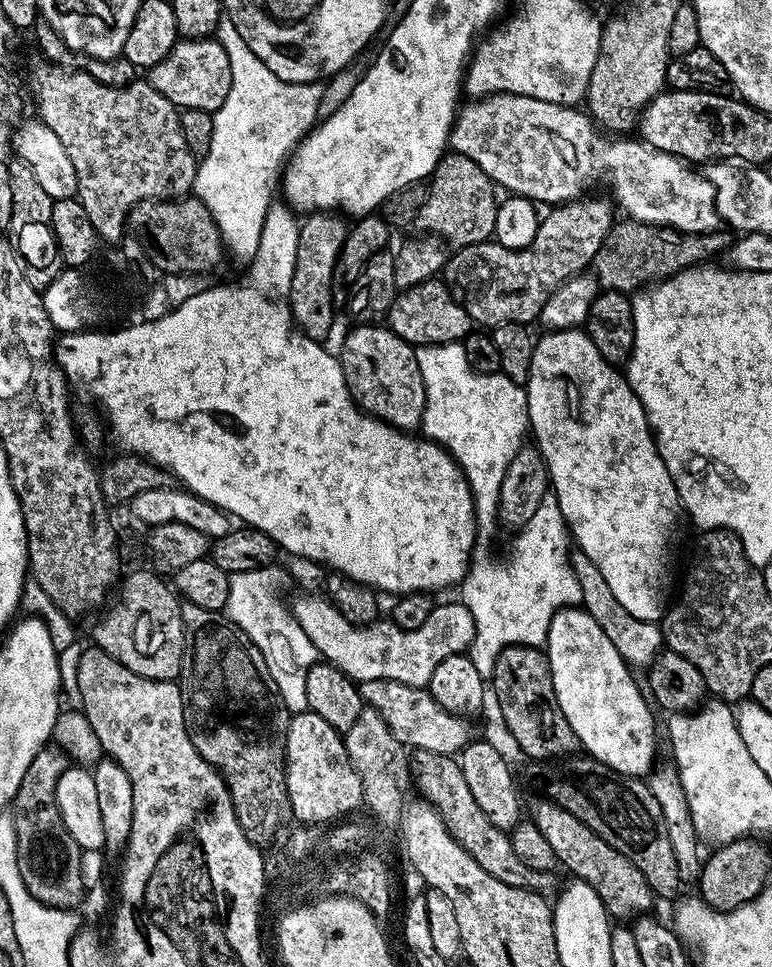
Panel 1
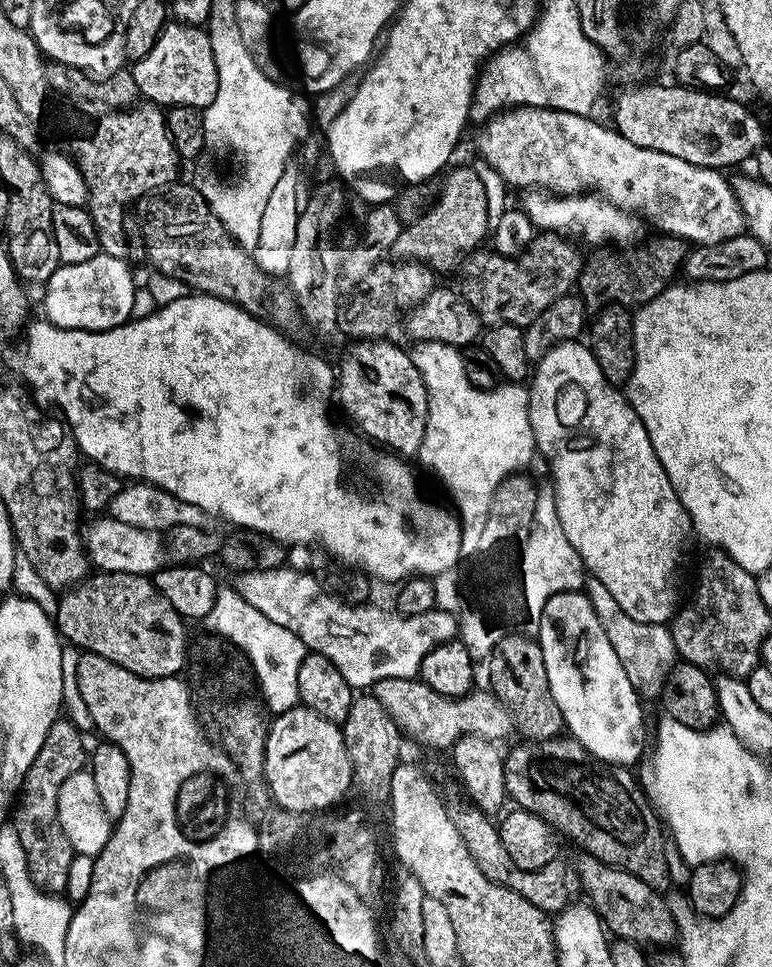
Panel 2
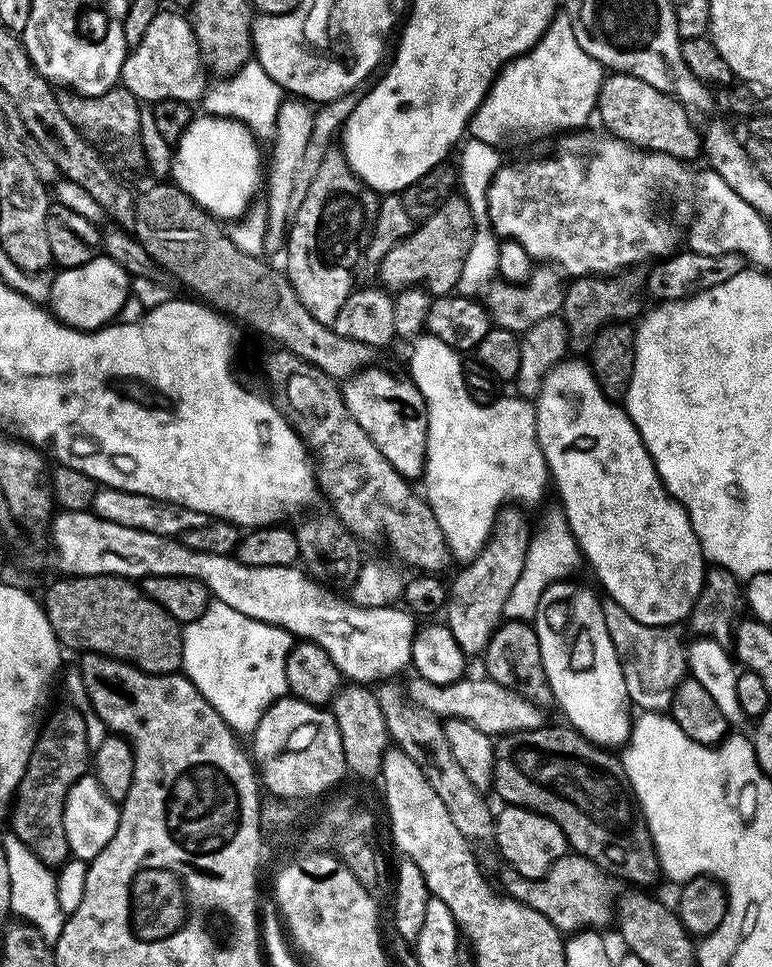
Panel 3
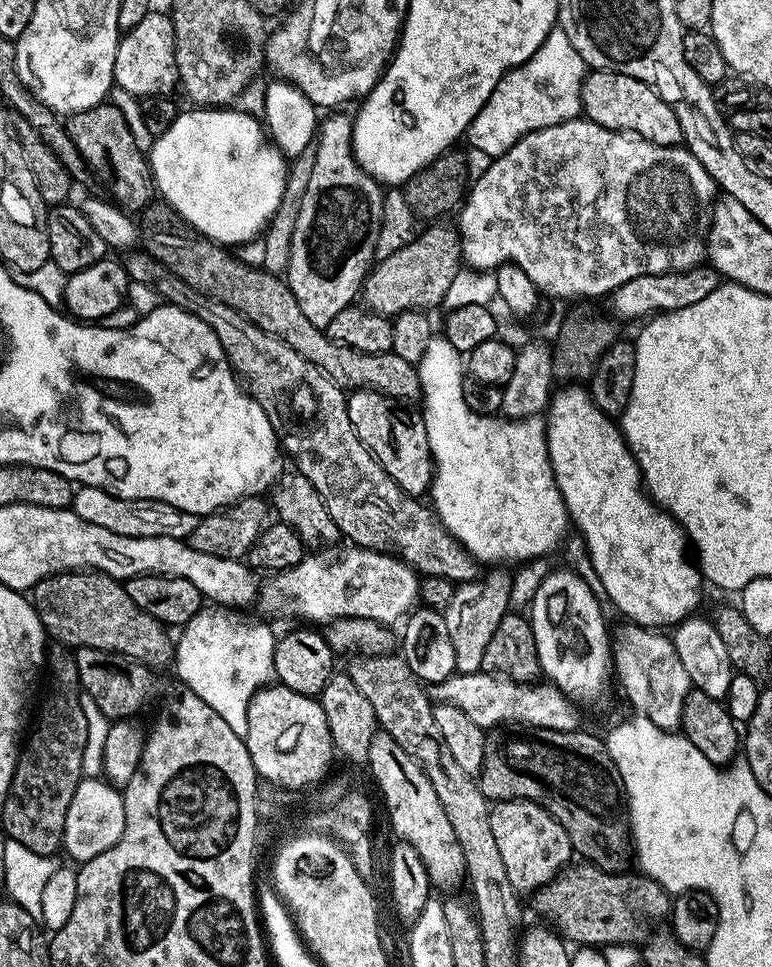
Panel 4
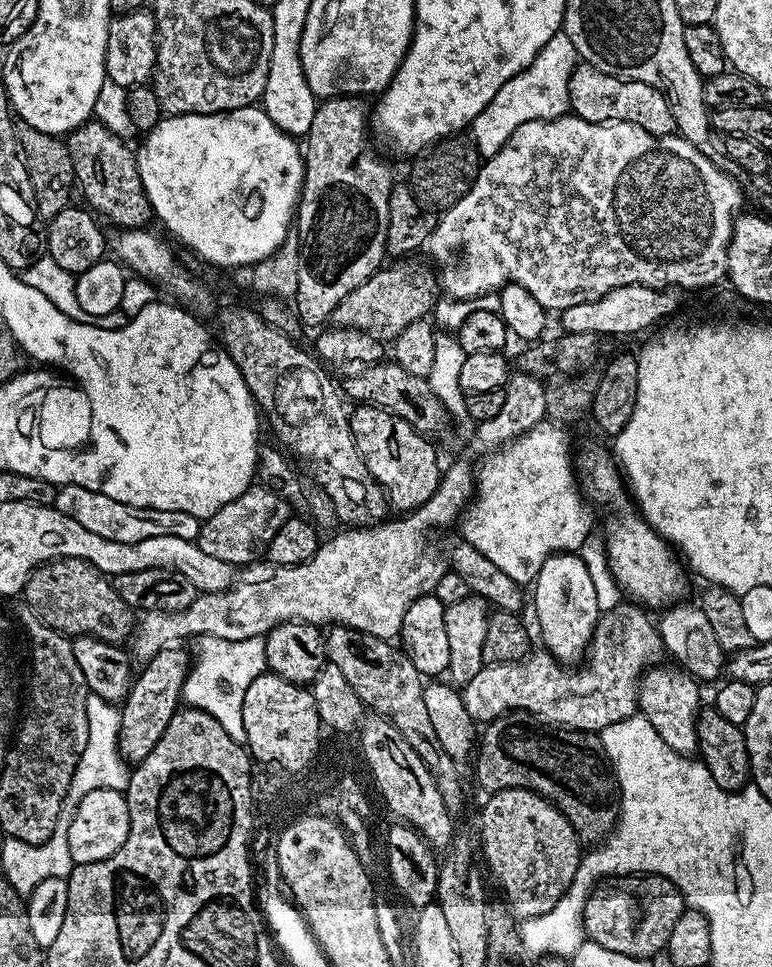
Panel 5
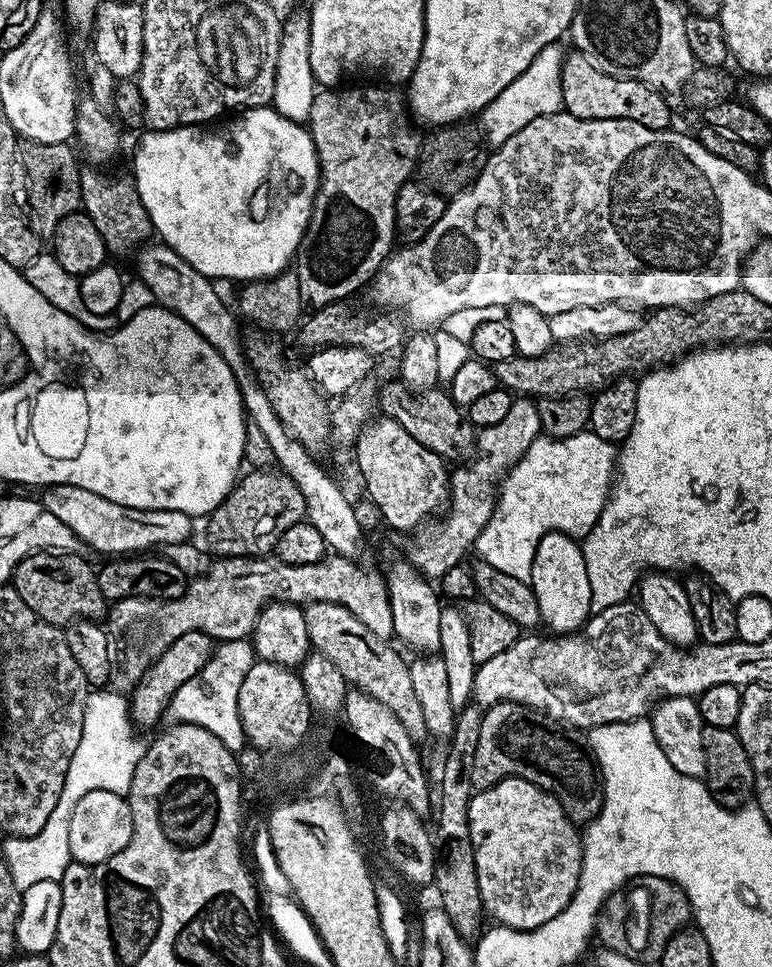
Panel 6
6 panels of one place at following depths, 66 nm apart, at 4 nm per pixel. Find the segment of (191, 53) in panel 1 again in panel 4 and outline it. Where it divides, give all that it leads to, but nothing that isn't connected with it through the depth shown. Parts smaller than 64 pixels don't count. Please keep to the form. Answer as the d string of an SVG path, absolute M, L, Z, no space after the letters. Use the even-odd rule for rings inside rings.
M167 11L148 12L138 26L127 29L121 35L118 54L114 54L114 84L137 98L163 96L171 93L172 87L177 87L176 39L172 17Z

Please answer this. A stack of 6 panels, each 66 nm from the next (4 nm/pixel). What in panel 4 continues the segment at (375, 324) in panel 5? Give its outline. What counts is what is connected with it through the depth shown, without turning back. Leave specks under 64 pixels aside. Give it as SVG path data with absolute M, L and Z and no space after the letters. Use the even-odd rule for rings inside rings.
M428 226L410 246L402 246L390 258L379 261L364 279L363 307L380 316L395 318L400 312L433 310L444 304L450 286L462 271L460 238L455 227Z

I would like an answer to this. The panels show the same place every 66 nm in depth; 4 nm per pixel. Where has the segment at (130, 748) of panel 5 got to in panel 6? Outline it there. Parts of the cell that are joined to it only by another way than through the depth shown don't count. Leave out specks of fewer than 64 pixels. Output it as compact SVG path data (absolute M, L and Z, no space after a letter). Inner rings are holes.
M205 632L182 634L182 638L174 638L170 646L139 677L140 685L130 692L130 715L137 729L150 728L158 723L169 711L174 694L186 682L190 682L210 662L214 651L214 641Z

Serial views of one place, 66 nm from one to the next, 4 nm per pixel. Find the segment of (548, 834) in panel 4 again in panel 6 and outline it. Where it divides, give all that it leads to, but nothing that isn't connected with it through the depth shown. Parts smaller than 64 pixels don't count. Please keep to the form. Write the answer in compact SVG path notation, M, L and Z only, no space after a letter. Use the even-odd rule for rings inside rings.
M506 778L498 781L494 786L479 789L473 795L468 807L468 821L470 822L470 842L474 846L474 870L478 874L478 894L482 900L485 917L495 922L501 928L513 928L519 932L529 932L554 918L554 914L562 914L574 898L574 890L578 890L578 878L582 870L582 854L584 845L582 843L582 832L577 825L573 824L566 810L558 803L555 796L551 796L546 790L542 790L534 782L526 782L526 778Z

